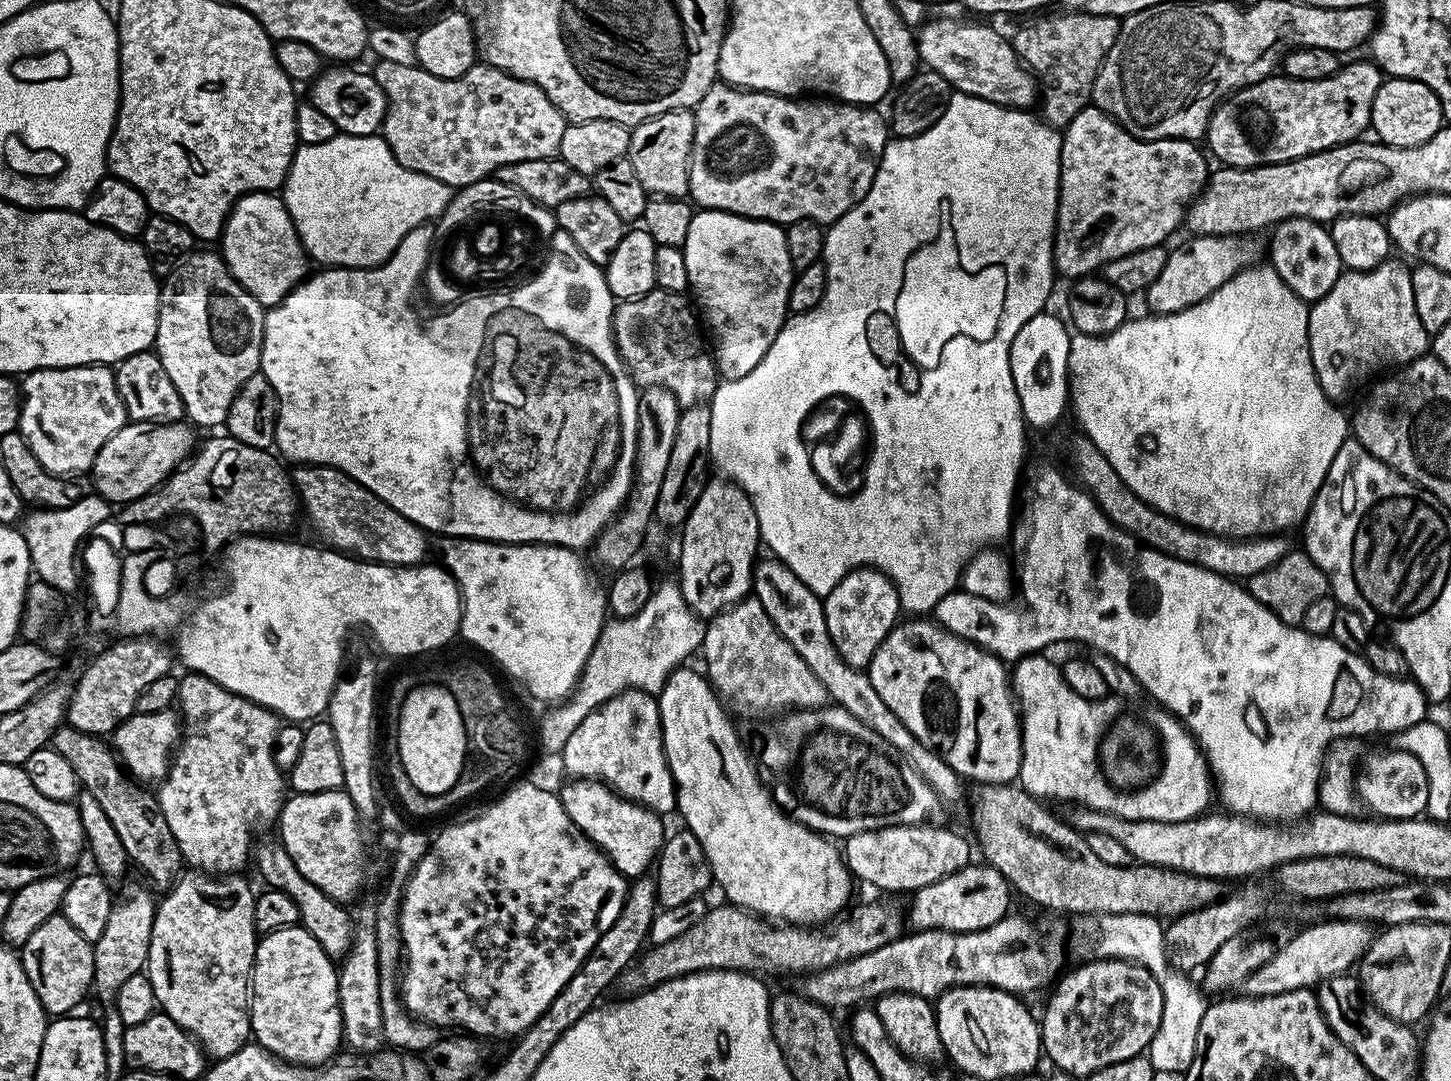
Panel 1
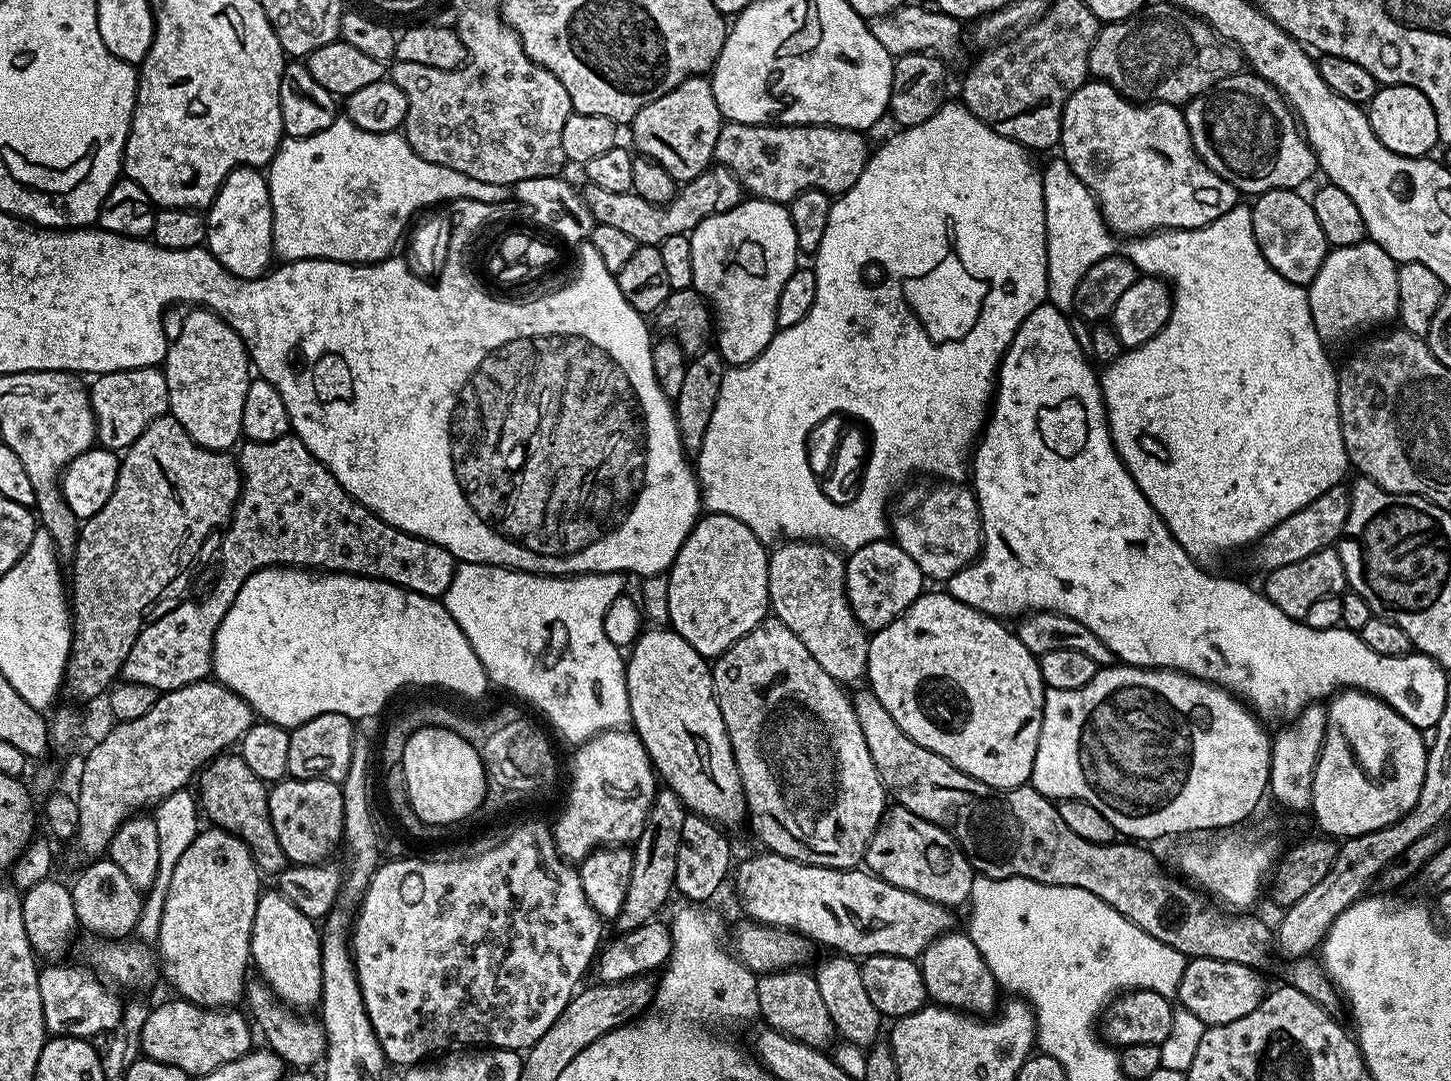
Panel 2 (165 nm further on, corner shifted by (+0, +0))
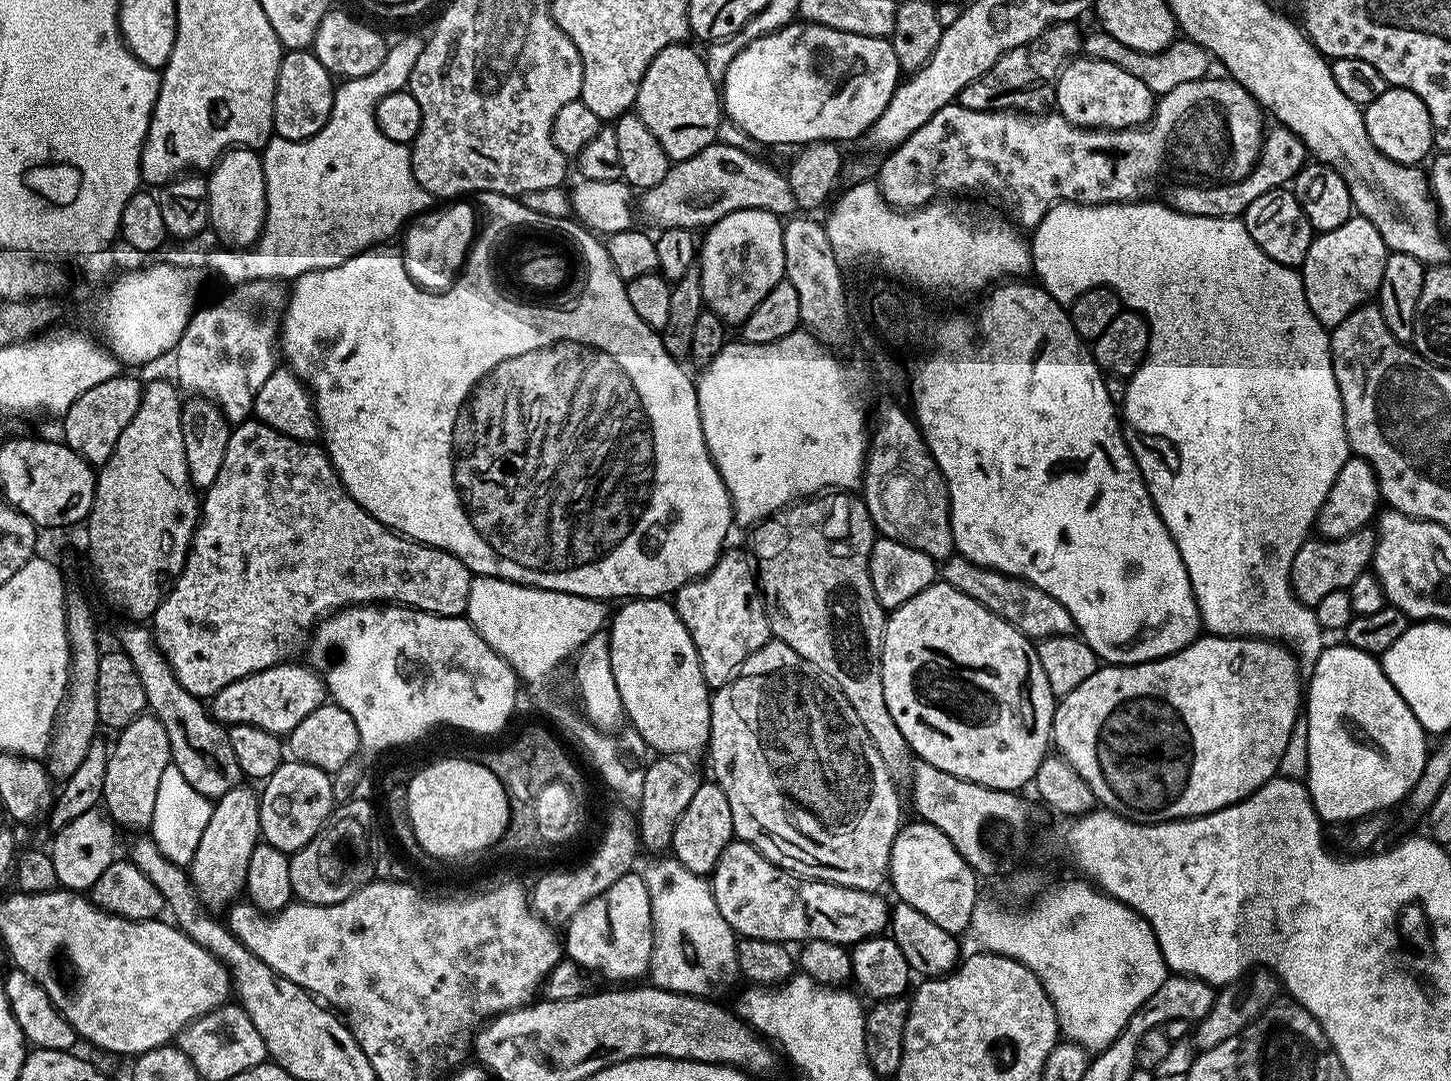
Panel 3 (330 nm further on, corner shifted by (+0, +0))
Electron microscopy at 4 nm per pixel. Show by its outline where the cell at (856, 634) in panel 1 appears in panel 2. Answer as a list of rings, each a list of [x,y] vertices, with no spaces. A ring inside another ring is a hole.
[[[891,539],[870,542],[847,557],[844,565],[844,589],[848,605],[854,610],[854,618],[869,633],[881,632],[894,622],[922,595],[926,577],[910,554]]]

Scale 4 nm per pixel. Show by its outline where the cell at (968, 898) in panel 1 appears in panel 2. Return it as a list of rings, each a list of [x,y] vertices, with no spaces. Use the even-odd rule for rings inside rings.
[[[764,850],[761,851],[761,853],[761,856],[752,856],[749,860],[742,861],[740,869],[738,869],[738,864],[738,867],[734,872],[734,880],[736,876],[736,892],[740,895],[740,904],[744,907],[744,912],[748,915],[745,917],[747,917],[749,921],[757,924],[768,924],[772,928],[786,928],[789,932],[799,932],[801,936],[807,936],[809,940],[815,942],[817,945],[825,944],[826,947],[832,948],[828,950],[835,950],[837,953],[853,958],[877,956],[878,954],[894,954],[895,956],[918,958],[930,946],[930,942],[934,942],[946,932],[953,931],[953,909],[947,908],[945,904],[930,902],[926,898],[922,898],[910,890],[902,890],[898,886],[886,882],[881,876],[872,875],[872,873],[867,870],[857,870],[856,868],[823,868],[822,866],[803,864],[797,860],[791,860],[785,856],[780,856],[777,852]]]

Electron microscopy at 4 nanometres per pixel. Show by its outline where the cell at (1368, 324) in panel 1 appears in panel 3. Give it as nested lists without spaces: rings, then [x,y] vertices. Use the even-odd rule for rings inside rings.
[[[1359,214],[1352,215],[1334,230],[1313,235],[1312,245],[1302,265],[1302,275],[1306,302],[1310,302],[1314,318],[1331,330],[1355,308],[1369,303],[1380,291],[1389,255],[1374,222]]]

